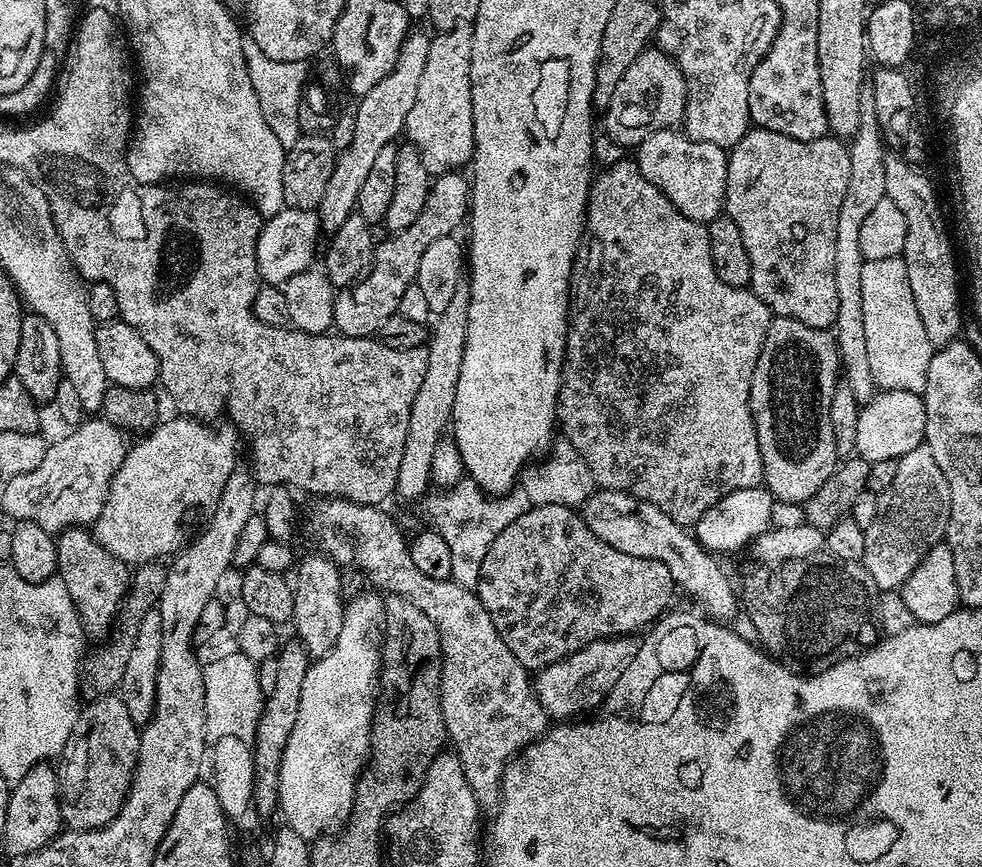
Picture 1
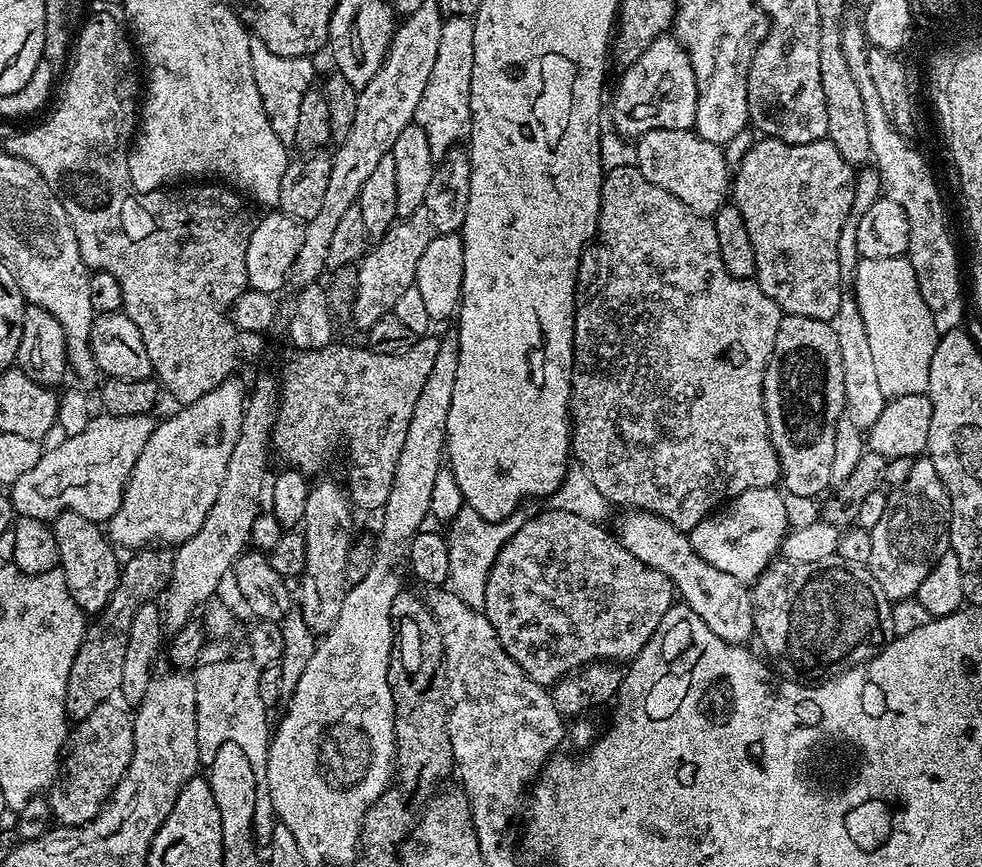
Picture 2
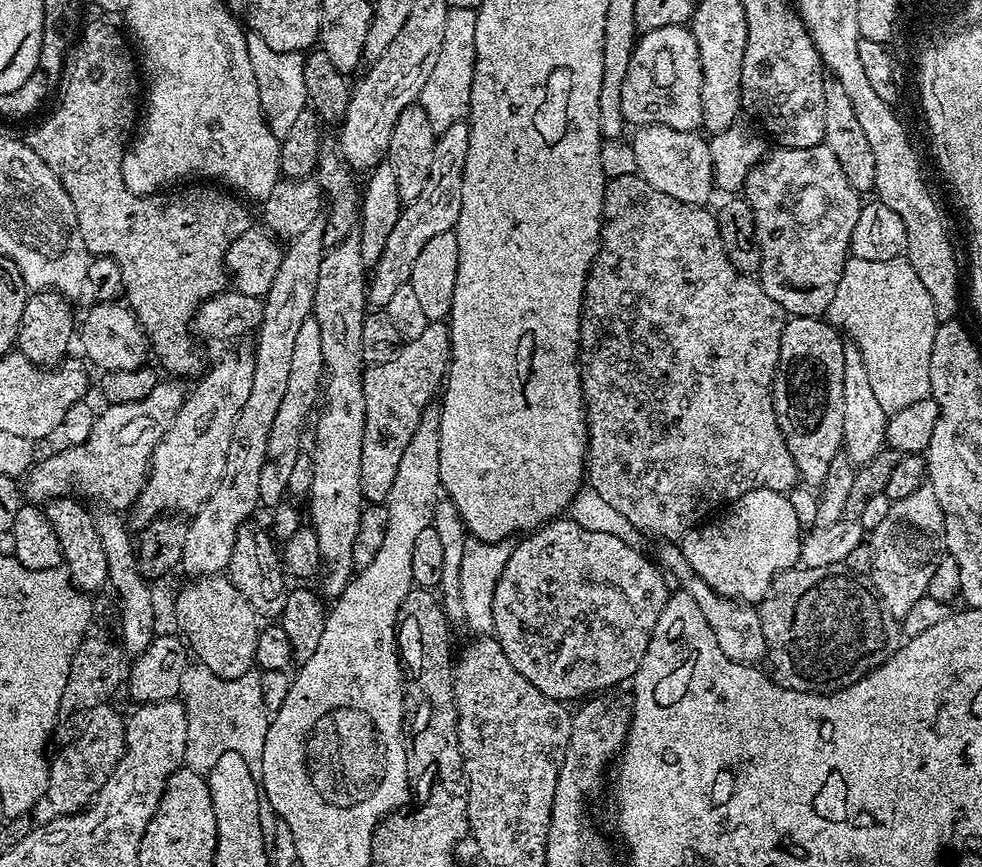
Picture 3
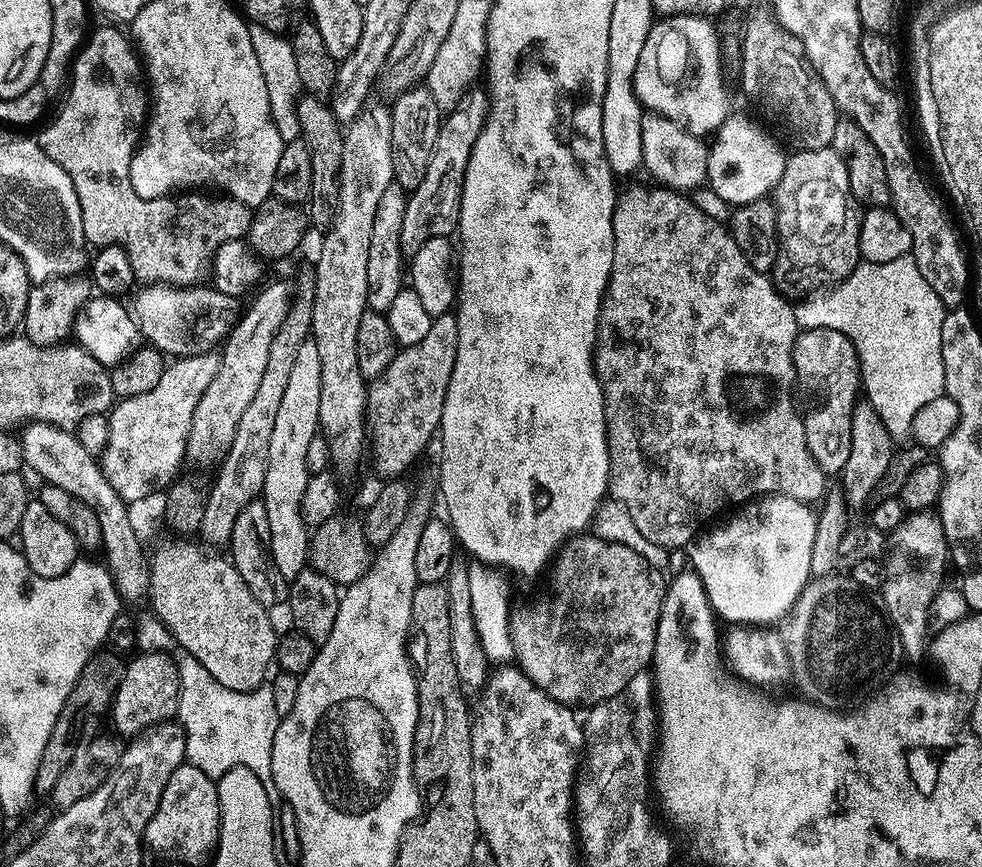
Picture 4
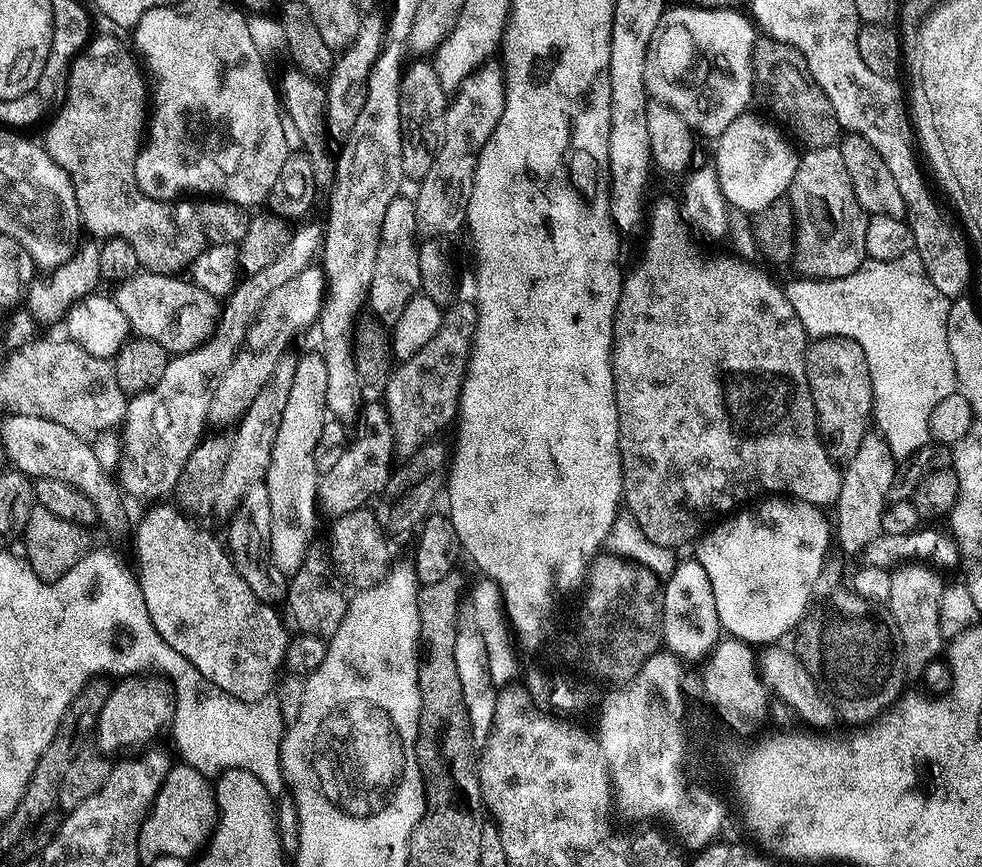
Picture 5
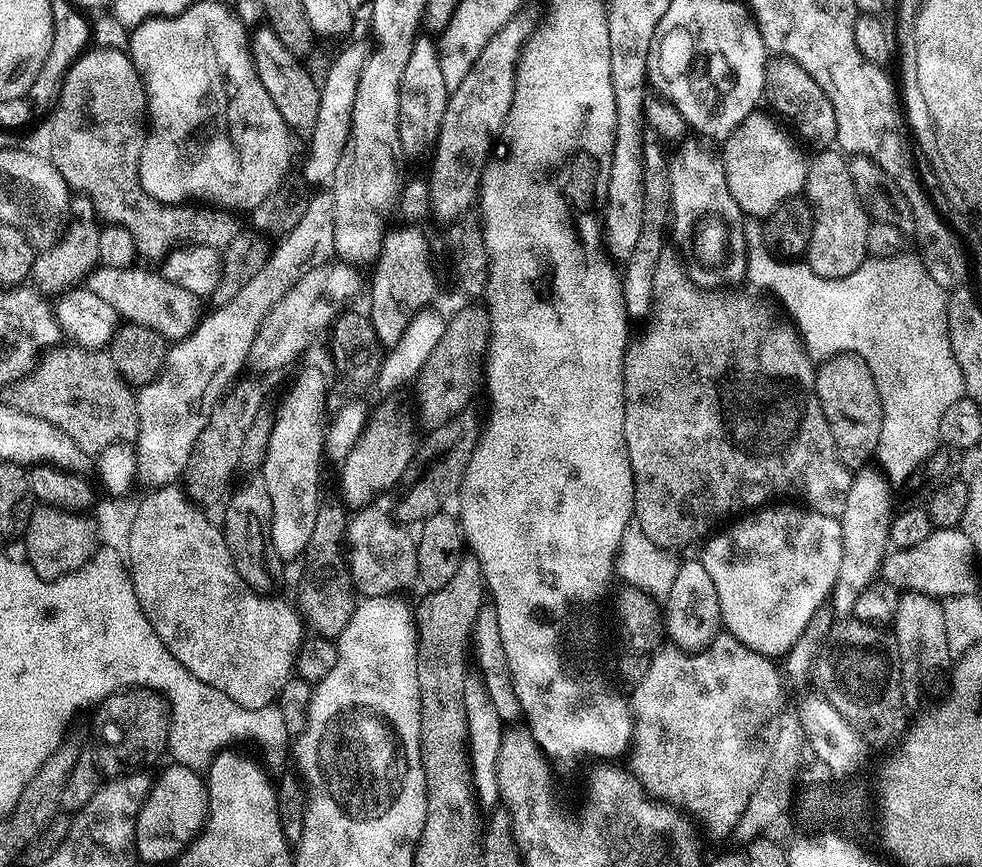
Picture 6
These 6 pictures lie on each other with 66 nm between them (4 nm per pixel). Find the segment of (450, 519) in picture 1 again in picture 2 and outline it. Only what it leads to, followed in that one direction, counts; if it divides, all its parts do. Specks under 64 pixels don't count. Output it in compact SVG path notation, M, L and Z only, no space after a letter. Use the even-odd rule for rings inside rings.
M465 506L451 520L450 532L446 534L450 550L450 574L448 575L450 590L471 608L483 609L490 570L505 542L527 522L530 514L528 510L525 510L519 508L503 521L490 521L478 514L476 509Z

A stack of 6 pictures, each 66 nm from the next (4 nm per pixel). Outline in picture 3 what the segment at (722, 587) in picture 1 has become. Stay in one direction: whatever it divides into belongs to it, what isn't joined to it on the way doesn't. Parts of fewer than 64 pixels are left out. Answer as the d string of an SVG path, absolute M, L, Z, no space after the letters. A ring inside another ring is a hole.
M672 542L661 548L658 556L659 563L667 570L672 570L673 574L680 580L686 582L684 584L685 591L689 592L694 602L697 602L698 608L704 613L707 622L715 632L715 636L719 640L722 652L726 654L729 660L738 661L740 663L759 663L766 654L766 646L768 647L768 639L764 632L763 615L751 605L739 602L737 599L727 597L723 593L717 592L703 578L696 576L692 569L692 563L687 559L685 551L672 544Z

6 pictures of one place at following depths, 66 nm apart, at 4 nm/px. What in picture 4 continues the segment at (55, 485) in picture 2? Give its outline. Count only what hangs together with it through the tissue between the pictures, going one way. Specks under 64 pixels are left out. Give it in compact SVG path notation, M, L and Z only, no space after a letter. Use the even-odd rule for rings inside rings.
M215 351L173 359L154 390L125 396L111 409L107 417L108 441L98 459L110 486L126 502L147 501L155 484L164 490L177 479L176 471L186 457L195 408L218 373L220 359Z

